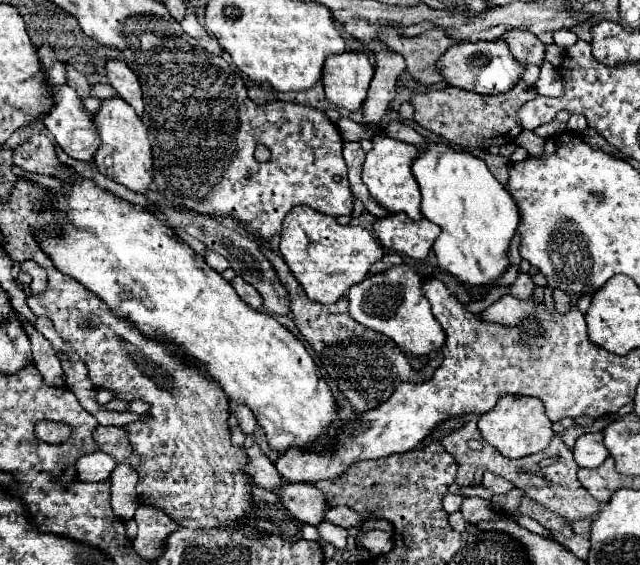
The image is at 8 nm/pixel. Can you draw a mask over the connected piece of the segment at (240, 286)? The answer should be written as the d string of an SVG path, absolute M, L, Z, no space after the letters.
M239 275L231 281L231 285L235 287L237 295L239 295L247 305L251 305L253 309L261 309L261 305L263 305L263 297L261 297L261 293L259 293L253 285L249 285L247 281L243 281Z

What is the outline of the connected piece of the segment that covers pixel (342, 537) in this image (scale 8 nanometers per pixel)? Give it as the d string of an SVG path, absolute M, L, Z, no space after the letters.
M321 521L317 525L319 529L319 543L331 543L335 549L345 549L345 541L347 541L347 529L343 527L337 527L333 523L327 523L327 521Z

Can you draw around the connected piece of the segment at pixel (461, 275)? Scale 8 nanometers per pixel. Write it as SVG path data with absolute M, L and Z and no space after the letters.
M427 139L423 153L413 161L413 175L421 189L421 213L441 227L433 251L439 267L469 287L493 283L507 267L507 247L515 235L519 213L513 197L491 175L483 159Z

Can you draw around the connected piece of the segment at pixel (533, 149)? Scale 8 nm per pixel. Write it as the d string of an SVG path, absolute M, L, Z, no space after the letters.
M521 131L521 135L515 139L515 143L523 145L529 151L529 155L533 155L533 157L541 157L541 153L543 153L543 139L537 137L533 131Z

